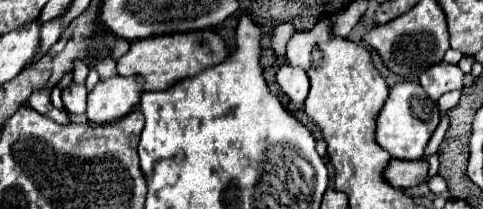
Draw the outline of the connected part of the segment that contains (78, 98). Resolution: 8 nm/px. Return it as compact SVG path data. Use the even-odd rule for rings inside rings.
M72 83L70 87L62 89L62 101L66 105L68 113L84 113L86 111L86 87Z

